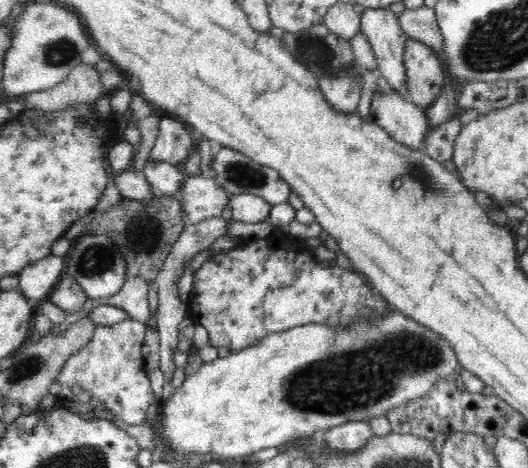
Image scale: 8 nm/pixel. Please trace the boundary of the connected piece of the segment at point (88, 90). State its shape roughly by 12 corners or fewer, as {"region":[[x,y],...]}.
{"region":[[93,64],[26,95],[25,108],[63,111],[105,92]]}

